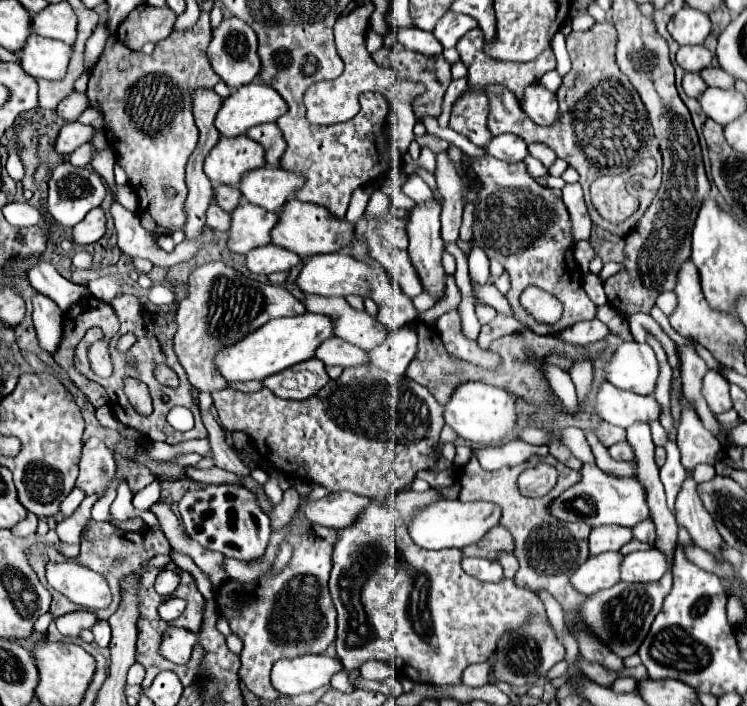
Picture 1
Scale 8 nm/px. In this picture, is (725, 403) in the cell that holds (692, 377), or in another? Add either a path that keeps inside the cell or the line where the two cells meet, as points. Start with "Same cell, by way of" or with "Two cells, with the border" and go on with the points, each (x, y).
Two cells, with the border (710, 370), (705, 374), (703, 380), (702, 393), (705, 397), (705, 400), (707, 401), (707, 404), (709, 405), (709, 408), (716, 415)

